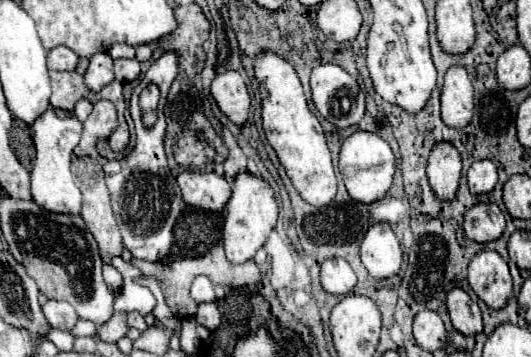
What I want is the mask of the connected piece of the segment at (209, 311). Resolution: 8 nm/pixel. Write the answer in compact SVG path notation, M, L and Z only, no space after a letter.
M203 302L203 304L199 304L199 310L195 314L195 320L199 324L203 324L207 330L215 330L221 324L221 314L219 314L219 310L217 310L215 304Z

